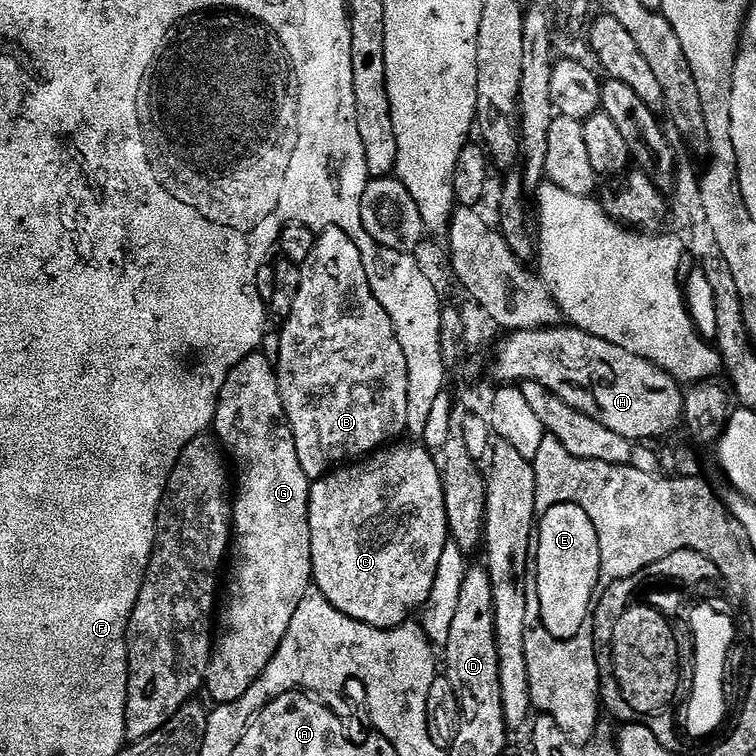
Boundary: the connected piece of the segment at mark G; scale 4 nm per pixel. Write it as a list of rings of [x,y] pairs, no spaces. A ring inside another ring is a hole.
[[[250,355],[242,362],[238,362],[238,366],[234,366],[230,370],[226,382],[220,388],[220,397],[218,398],[214,421],[214,435],[220,441],[221,449],[230,457],[231,463],[234,465],[235,475],[236,472],[240,475],[237,480],[236,477],[234,480],[234,503],[232,504],[232,536],[234,537],[230,544],[232,581],[228,584],[228,593],[225,596],[223,593],[222,596],[222,607],[218,612],[218,620],[219,623],[221,620],[224,625],[221,628],[219,625],[218,631],[215,633],[212,660],[208,664],[208,675],[206,677],[206,692],[213,696],[213,701],[216,704],[234,702],[238,698],[242,698],[242,694],[246,694],[246,690],[250,690],[250,686],[254,686],[254,682],[260,677],[262,670],[266,670],[266,666],[270,666],[270,658],[274,658],[278,646],[282,646],[282,638],[286,638],[286,630],[290,630],[290,621],[293,620],[294,613],[298,611],[298,602],[302,602],[302,598],[314,584],[312,578],[312,551],[310,550],[310,522],[308,521],[310,481],[306,470],[302,470],[302,466],[298,462],[298,446],[294,446],[294,434],[290,430],[290,422],[286,418],[286,410],[282,406],[282,394],[278,390],[278,378],[276,377],[273,361],[269,357],[267,360],[266,357],[260,355]]]

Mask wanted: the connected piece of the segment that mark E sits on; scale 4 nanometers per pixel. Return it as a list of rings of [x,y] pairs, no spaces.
[[[562,503],[541,513],[536,528],[534,575],[538,582],[540,620],[555,640],[573,640],[585,629],[594,604],[594,592],[602,578],[600,568],[600,539],[580,506]]]

